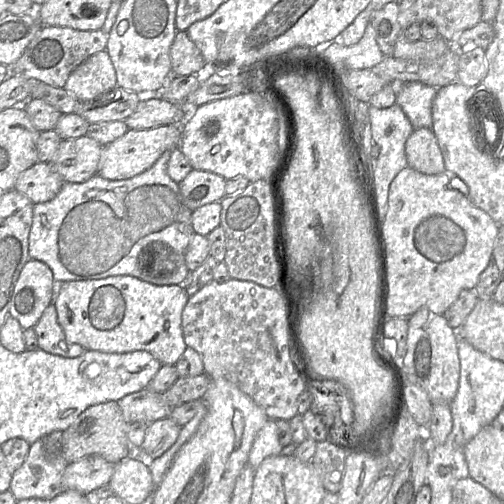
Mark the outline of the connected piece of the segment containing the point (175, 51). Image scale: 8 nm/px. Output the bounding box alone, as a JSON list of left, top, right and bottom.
[170,31,206,76]

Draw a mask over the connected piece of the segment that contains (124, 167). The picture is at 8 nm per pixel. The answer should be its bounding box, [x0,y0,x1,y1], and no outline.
[98,125,180,180]

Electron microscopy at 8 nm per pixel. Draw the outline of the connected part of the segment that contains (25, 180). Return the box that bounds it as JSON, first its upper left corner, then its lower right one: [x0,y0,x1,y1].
[14,162,64,204]

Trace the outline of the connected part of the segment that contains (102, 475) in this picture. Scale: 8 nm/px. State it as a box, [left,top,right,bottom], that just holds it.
[62,455,115,494]

